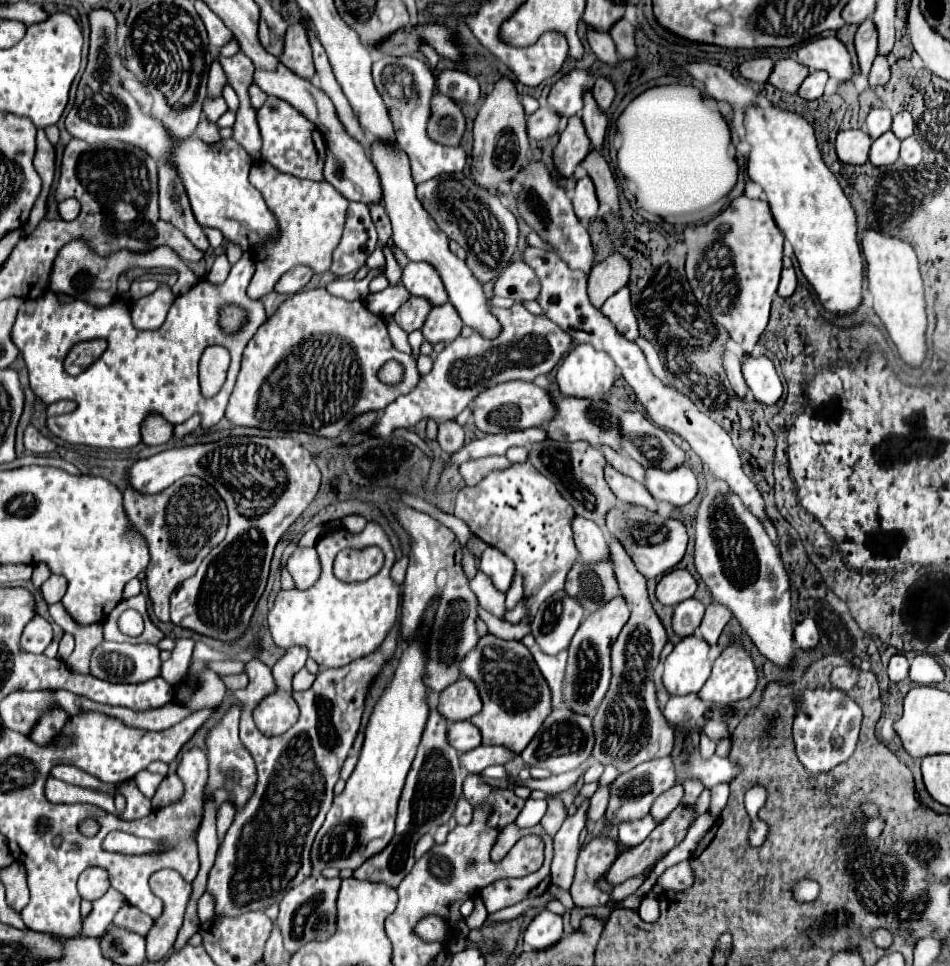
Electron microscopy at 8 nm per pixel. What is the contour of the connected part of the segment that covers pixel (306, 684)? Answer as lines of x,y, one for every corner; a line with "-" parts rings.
304,667
304,669
300,669
298,673
294,673
294,677
292,677
292,687
294,687
294,691
306,691
306,689
312,687
314,679
316,679
316,675
312,675
312,673

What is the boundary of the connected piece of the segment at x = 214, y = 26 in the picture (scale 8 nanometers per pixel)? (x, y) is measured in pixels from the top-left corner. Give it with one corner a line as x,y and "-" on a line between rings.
196,1
196,11
202,17
202,21
206,25
206,31
208,31
208,37
210,37
210,43
214,47
222,47
222,45
226,45
234,37
232,31
224,25
224,21
216,13
212,13
206,3

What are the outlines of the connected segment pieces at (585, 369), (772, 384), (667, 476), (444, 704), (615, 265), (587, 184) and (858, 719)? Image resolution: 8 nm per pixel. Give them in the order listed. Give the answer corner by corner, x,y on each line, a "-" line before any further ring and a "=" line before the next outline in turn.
588,343
570,349
556,373
562,393
574,397
600,397
612,387
614,379
616,365
612,357
604,351
596,351
=
742,357
742,373
758,403
776,405
780,401
782,381
768,357
=
686,465
672,473
646,469
646,487
656,501
668,501
676,507
684,507
698,495
696,475
=
458,679
456,683
448,685
444,689
444,693
440,693
436,709
450,723
468,721
470,717
480,713
482,701
480,701
480,695
476,693
476,687
472,685
472,681
468,683
466,679
=
612,253
602,263
594,265
588,275
588,299
590,303
600,309
608,297
618,293
630,277
628,261
618,253
=
580,175
578,183
576,183
576,191
574,191
574,213
584,219
584,221
592,221
598,215
598,199
594,193
594,183
588,175
=
806,689
796,695
796,701
798,705
792,725
792,737
796,743
796,755
804,769
810,775
820,775
848,761
854,753
862,723
862,709
858,707
858,703
840,689

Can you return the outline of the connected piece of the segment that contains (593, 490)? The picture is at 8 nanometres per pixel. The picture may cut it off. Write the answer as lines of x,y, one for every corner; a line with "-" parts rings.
544,439
542,443
532,445
530,463
540,473
544,473
554,485
558,485
556,489
574,507
576,515
586,517
604,529
606,515
618,505
618,501
614,493
608,489
608,483
604,481
606,459
598,449
592,449
590,445
580,445
580,443
558,443
558,441

